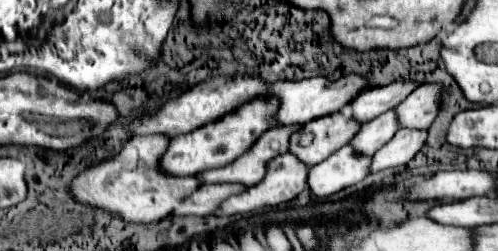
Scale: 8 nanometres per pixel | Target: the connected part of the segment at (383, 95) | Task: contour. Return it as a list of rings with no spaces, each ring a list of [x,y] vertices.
[[[399,80],[399,82],[387,84],[387,86],[371,88],[371,90],[363,92],[363,94],[359,94],[351,102],[351,112],[359,122],[369,122],[369,120],[377,118],[379,114],[391,110],[393,106],[401,104],[419,86],[421,86],[421,82]]]

